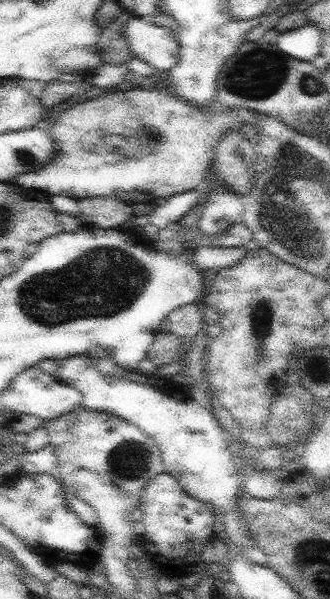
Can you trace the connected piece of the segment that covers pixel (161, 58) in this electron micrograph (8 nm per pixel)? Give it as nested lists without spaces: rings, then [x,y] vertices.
[[[135,16],[127,23],[125,34],[133,54],[157,71],[171,71],[181,61],[178,35],[169,27],[155,25],[145,16]]]

